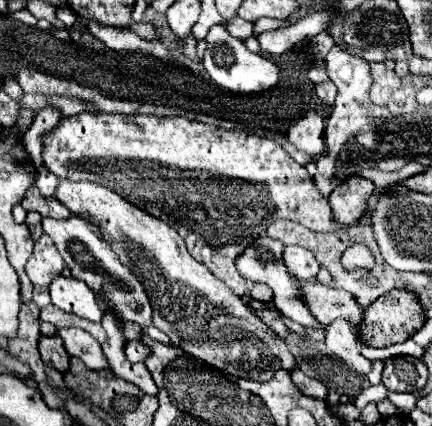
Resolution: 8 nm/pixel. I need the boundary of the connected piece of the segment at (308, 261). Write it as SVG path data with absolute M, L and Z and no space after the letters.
M286 246L282 252L282 260L288 272L296 276L296 280L312 280L320 270L320 264L312 256L312 252L302 246Z

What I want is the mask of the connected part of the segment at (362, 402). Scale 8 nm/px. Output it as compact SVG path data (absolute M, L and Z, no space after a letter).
M376 384L376 386L368 386L366 390L362 390L362 394L354 400L354 404L358 408L364 408L368 402L380 402L386 398L386 388L384 384Z

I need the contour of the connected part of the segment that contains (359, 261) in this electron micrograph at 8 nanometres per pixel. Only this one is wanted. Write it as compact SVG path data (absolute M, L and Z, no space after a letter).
M354 244L354 246L348 248L348 252L344 252L342 264L348 270L352 270L352 268L370 268L374 264L374 256L364 244Z

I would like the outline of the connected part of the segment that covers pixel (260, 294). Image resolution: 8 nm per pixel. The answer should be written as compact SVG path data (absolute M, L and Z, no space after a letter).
M254 284L250 288L250 296L254 300L260 300L260 302L270 302L272 300L272 290L266 284Z

